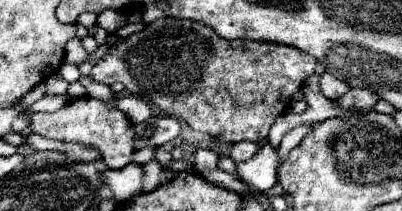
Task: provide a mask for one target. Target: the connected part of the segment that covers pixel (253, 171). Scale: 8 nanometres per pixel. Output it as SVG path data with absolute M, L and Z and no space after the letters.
M270 144L262 146L250 160L236 162L236 176L258 192L266 192L276 184L276 170L278 154Z

